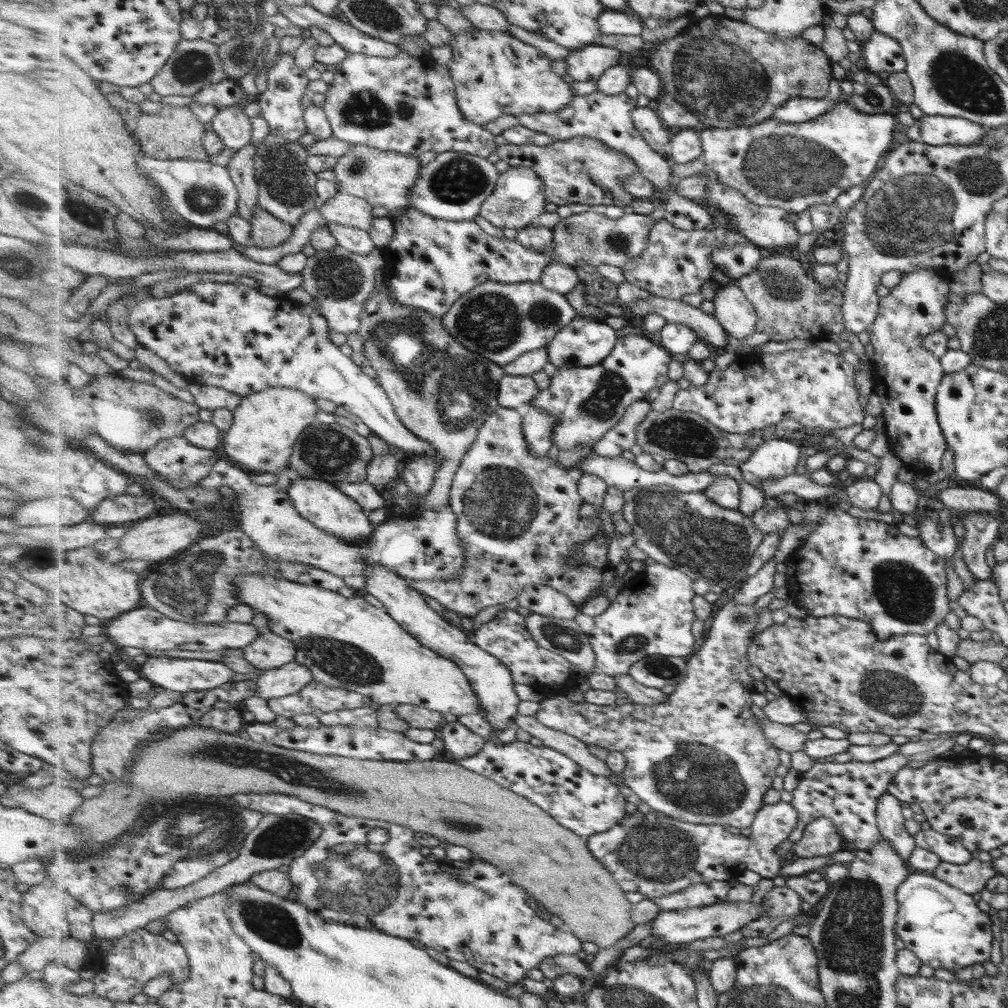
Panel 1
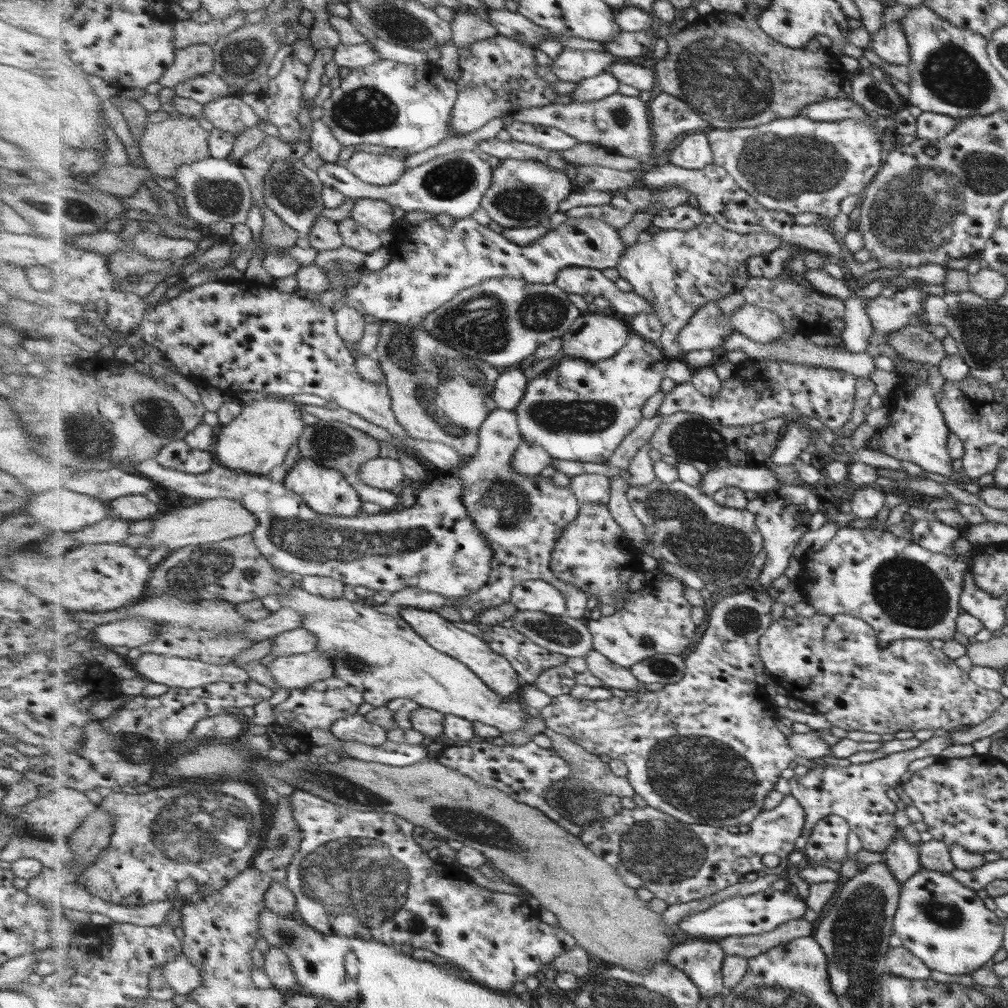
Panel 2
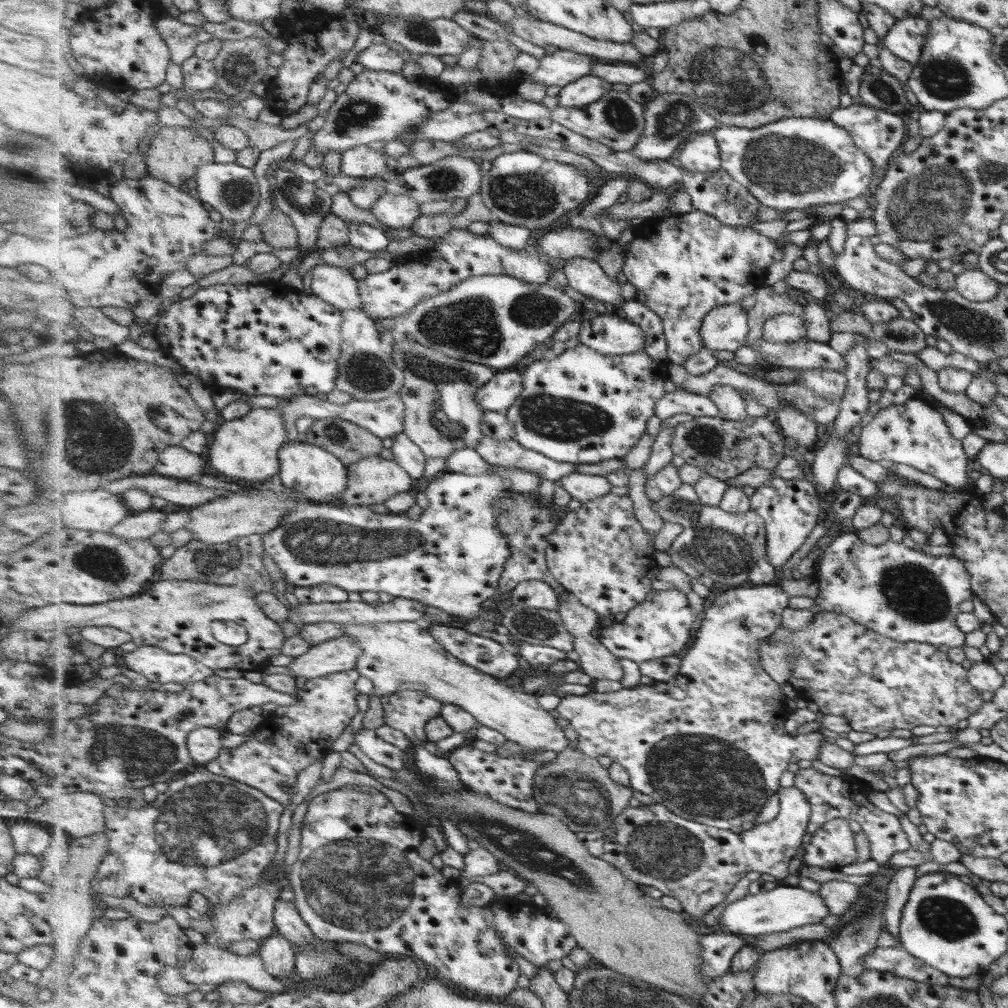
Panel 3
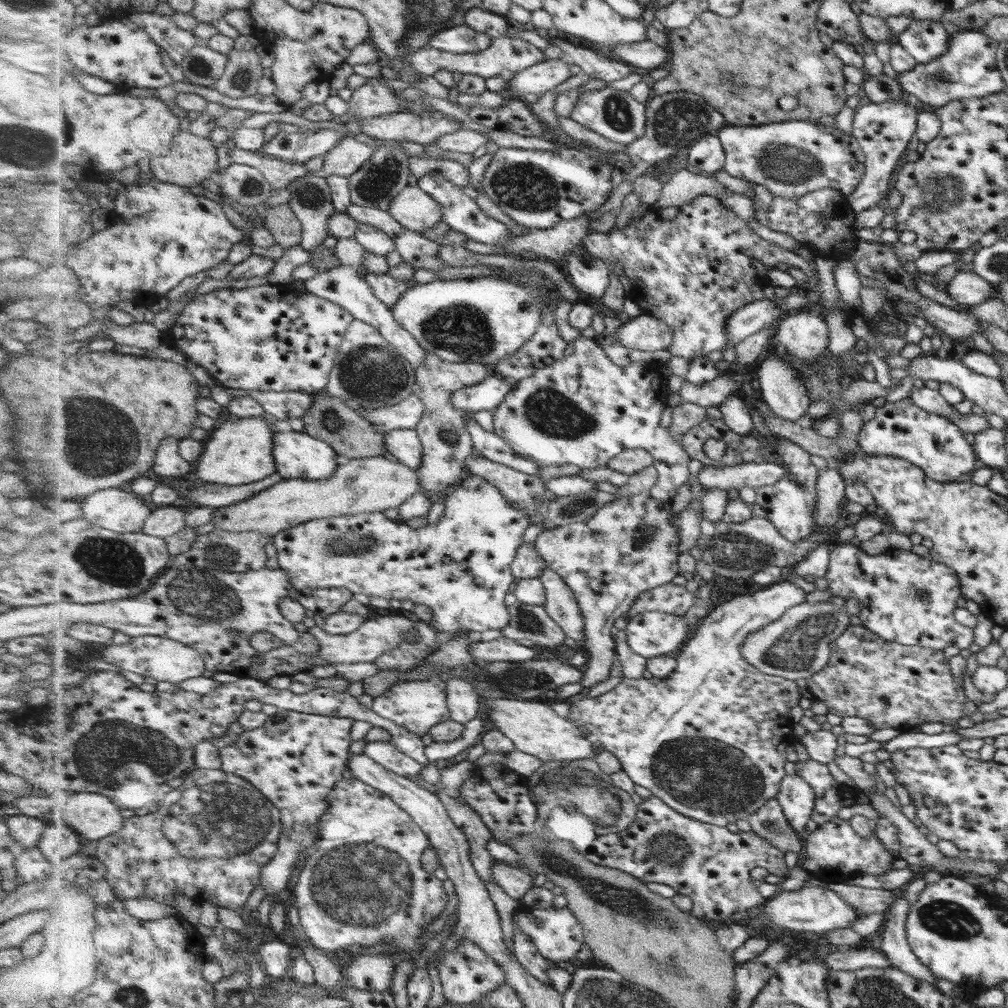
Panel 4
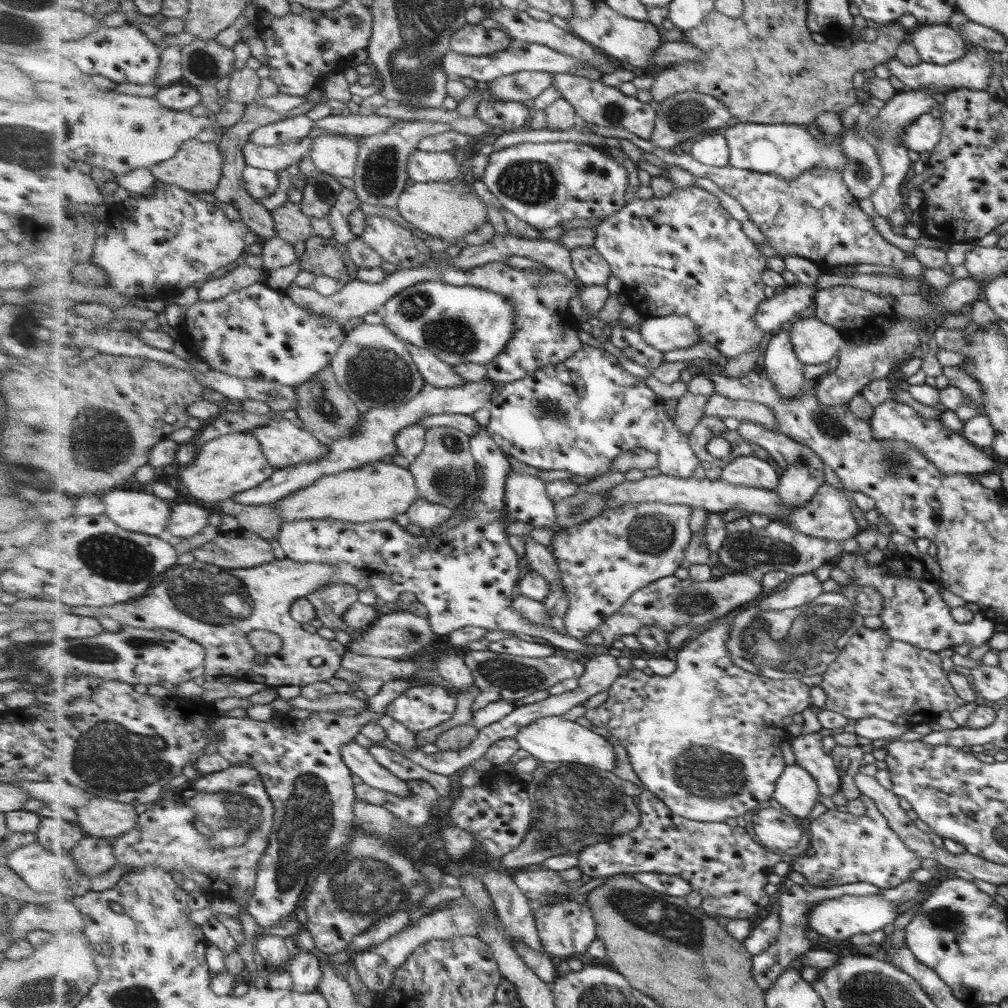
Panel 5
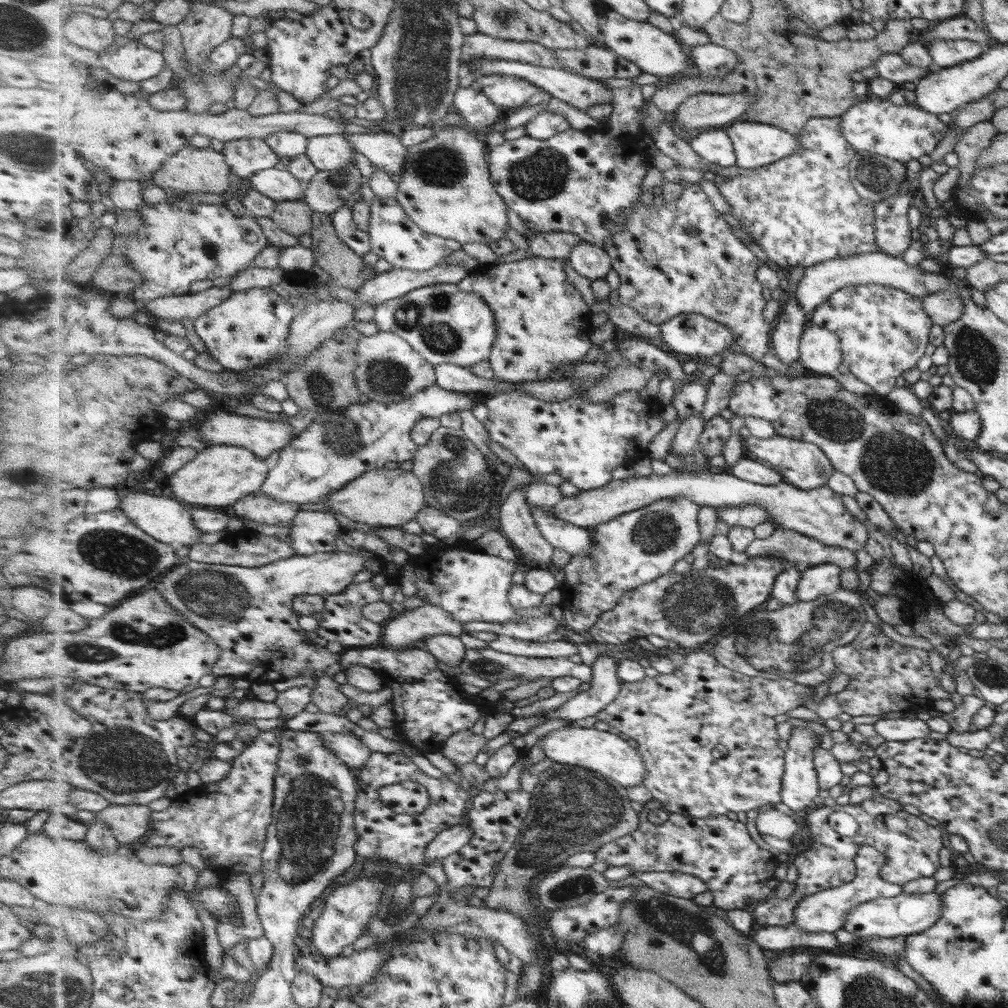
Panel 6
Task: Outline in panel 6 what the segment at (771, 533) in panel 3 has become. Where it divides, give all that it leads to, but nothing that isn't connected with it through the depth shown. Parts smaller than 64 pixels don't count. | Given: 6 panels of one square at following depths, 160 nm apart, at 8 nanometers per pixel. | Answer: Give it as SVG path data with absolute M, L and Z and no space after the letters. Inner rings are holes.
M776 434L771 438L755 438L755 436L750 436L746 442L745 449L747 452L751 452L755 457L769 462L767 466L771 466L771 469L775 469L778 474L784 477L785 482L794 485L799 490L809 491L824 487L827 484L827 480L836 471L831 460L825 456L823 450L817 444L789 439Z

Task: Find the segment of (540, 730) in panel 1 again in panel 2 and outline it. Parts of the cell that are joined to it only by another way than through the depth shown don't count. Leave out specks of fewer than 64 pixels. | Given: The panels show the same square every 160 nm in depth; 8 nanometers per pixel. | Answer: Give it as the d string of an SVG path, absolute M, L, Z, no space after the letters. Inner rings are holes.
M549 728L543 733L551 740L553 749L572 766L571 784L577 786L577 790L605 792L621 798L635 796L636 790L628 777L623 778L613 774L609 764L599 760L599 755L589 752L572 738Z

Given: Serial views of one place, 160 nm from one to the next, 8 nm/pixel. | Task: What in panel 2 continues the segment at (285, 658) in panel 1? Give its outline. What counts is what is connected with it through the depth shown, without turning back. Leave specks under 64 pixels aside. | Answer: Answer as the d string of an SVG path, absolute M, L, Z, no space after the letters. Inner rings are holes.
M296 628L282 632L273 638L271 654L277 657L305 654L318 648L319 639L306 628Z

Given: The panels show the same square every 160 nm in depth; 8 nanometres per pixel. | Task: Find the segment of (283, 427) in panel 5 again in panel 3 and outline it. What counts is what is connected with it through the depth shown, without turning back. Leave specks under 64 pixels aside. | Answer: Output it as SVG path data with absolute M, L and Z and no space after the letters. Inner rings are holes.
M291 442L285 444L280 452L281 472L278 477L287 488L299 490L313 502L323 504L341 504L340 496L349 488L349 472L343 461L338 460L331 452L307 442Z

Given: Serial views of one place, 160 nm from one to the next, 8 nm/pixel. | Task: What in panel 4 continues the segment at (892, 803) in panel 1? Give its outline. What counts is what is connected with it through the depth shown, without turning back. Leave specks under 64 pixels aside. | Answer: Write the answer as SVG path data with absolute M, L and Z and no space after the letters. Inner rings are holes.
M903 896L893 900L893 903L884 912L881 943L878 951L883 953L887 963L892 968L899 969L909 976L922 980L927 984L934 984L934 976L915 958L909 950L907 933L904 931L904 922L907 919L909 904Z

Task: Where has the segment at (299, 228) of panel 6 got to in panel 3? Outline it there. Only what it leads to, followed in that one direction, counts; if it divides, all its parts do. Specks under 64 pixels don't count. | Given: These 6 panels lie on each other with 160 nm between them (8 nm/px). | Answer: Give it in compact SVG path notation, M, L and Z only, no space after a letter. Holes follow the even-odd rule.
M273 208L262 227L264 241L275 249L295 248L300 242L296 224L279 208Z

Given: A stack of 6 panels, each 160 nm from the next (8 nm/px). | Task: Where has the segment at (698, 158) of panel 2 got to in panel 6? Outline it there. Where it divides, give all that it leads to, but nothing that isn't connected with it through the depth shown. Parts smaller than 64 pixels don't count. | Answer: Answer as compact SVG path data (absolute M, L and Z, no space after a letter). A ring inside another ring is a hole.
M723 128L699 133L690 142L693 150L708 163L731 167L737 165L737 155L732 138Z

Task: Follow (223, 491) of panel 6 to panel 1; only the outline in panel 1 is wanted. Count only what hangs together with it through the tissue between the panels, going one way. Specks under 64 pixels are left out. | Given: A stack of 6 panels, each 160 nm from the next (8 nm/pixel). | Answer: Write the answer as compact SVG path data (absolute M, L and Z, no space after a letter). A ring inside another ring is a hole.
M271 387L263 392L242 397L240 406L233 412L233 427L222 436L220 452L248 472L275 474L276 486L283 492L289 492L293 476L288 475L287 466L293 456L293 446L306 428L316 422L315 414L320 411L310 394L289 387Z

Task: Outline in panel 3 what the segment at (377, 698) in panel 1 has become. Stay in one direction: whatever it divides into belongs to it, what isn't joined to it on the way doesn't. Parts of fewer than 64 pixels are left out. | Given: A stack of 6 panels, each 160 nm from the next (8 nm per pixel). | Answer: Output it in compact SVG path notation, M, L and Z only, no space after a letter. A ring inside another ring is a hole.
M401 621L401 622L377 622L373 624L351 624L344 625L344 635L349 635L354 638L354 642L357 641L361 648L362 655L358 660L355 670L357 670L358 676L364 676L369 678L372 681L374 686L373 694L375 696L383 697L389 696L389 694L395 694L395 692L401 692L401 690L417 690L417 692L425 692L429 696L433 696L437 700L440 700L443 704L456 704L461 708L464 708L467 712L470 712L481 725L489 725L491 728L502 732L509 741L514 741L517 745L520 745L522 749L528 751L541 751L541 750L553 750L561 754L573 746L573 742L569 740L568 733L566 732L563 724L557 721L556 718L553 718L549 714L547 709L544 709L540 706L538 701L537 694L531 695L525 692L519 692L519 690L514 690L511 686L507 687L507 684L499 682L497 677L491 676L489 673L481 672L481 669L475 668L473 665L467 664L464 660L461 660L459 657L453 656L453 653L450 653L433 635L429 628L423 628L419 626L417 622L411 621Z

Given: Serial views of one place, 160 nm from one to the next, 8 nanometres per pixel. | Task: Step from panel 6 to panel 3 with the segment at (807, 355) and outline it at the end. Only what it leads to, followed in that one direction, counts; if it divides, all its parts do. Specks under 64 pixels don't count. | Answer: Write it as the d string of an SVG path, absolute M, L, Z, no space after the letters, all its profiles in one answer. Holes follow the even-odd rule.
M779 314L765 321L764 338L769 342L796 342L808 336L808 326L802 317Z

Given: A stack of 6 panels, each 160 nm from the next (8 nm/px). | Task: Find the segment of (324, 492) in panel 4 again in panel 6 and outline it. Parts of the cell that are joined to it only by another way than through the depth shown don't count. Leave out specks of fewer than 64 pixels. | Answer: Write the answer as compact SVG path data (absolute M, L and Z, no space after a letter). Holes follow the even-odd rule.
M381 468L361 475L359 479L345 485L341 491L331 493L328 498L318 503L324 505L324 510L331 508L353 521L368 524L376 529L381 526L400 528L402 524L416 520L416 516L424 510L427 501L423 485L415 473L401 470L401 468L396 470Z

